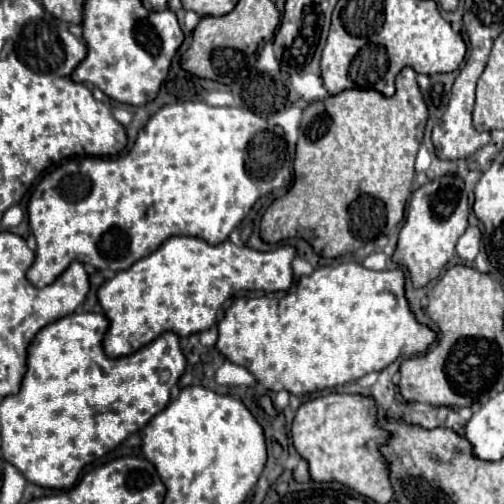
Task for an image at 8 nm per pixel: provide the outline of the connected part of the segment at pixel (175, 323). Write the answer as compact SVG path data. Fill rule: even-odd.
M175 235L147 257L119 271L113 279L103 283L97 291L97 301L109 321L103 337L103 351L107 357L125 357L151 343L167 331L189 337L215 325L217 309L235 291L287 291L293 285L291 261L295 249L285 245L275 251L255 251L251 247L237 247L231 241L207 245L203 239Z

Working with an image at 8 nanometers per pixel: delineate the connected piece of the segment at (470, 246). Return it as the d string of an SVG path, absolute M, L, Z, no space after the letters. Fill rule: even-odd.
M467 227L467 231L459 237L457 245L455 245L455 253L467 261L467 263L473 263L473 259L477 257L481 247L481 231L477 227Z

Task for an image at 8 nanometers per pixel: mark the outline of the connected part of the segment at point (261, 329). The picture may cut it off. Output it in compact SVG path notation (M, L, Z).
M345 260L341 261L339 265L329 265L329 267L319 267L315 269L309 277L299 277L295 287L283 295L281 299L277 299L277 303L272 302L272 298L266 295L261 297L239 297L233 301L233 305L225 311L225 317L217 323L217 329L219 329L219 337L217 337L217 351L229 359L231 363L235 365L241 365L241 367L247 367L251 371L253 377L257 377L257 381L261 385L265 385L269 391L289 391L289 393L295 393L295 395L309 395L309 393L317 393L317 391L323 391L323 389L333 389L337 385L343 385L343 383L349 383L349 381L357 381L359 377L371 373L371 371L381 371L385 369L389 363L393 363L399 355L417 355L417 353L423 353L427 351L427 347L435 341L435 333L417 323L417 319L413 317L411 309L409 309L409 303L405 299L405 275L401 269L387 269L387 271L373 271L373 269L367 269L363 267L361 263Z

